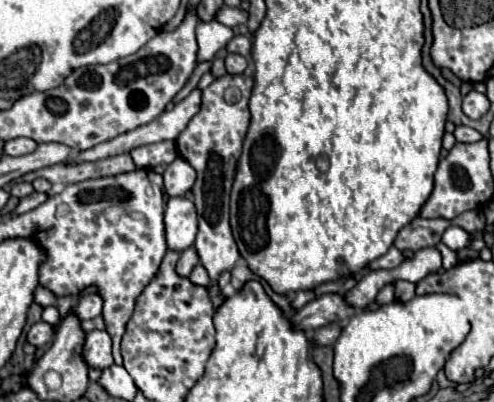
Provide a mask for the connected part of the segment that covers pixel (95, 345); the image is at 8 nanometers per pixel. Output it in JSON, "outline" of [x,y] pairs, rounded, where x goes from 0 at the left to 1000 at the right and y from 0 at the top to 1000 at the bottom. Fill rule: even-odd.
{"outline":[[[188,821],[172,836],[172,856],[168,856],[168,876],[164,876],[168,896],[176,900],[180,915],[221,915],[229,905],[229,886],[225,886],[225,841],[213,821]]]}

